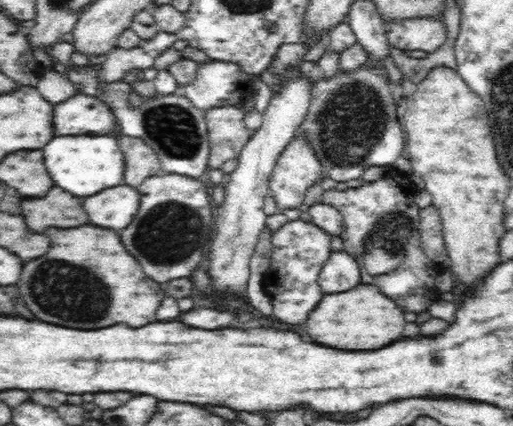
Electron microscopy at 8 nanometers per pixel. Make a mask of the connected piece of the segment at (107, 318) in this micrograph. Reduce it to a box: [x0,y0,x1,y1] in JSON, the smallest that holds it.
[21,226,165,330]

